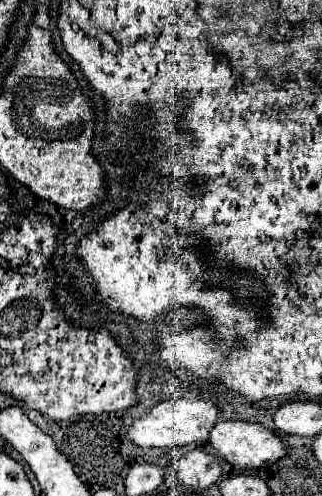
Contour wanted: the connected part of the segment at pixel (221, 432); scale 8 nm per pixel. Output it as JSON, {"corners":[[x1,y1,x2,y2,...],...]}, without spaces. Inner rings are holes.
{"corners":[[240,420,218,422,212,428,208,442,226,462,238,468,262,468,276,462,278,458,286,454,286,446,282,444,282,440,274,432,264,428,262,424,254,424,254,422,240,422]]}

